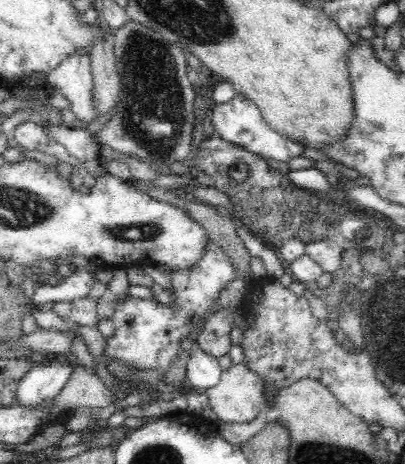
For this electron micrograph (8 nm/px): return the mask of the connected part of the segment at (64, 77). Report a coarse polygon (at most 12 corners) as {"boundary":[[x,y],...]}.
{"boundary":[[74,53],[46,76],[77,121],[96,119],[91,59]]}

